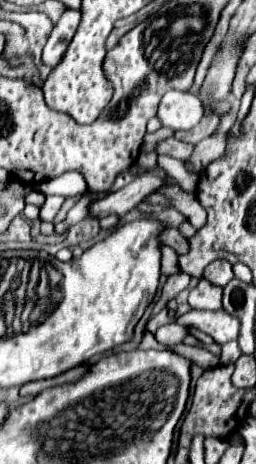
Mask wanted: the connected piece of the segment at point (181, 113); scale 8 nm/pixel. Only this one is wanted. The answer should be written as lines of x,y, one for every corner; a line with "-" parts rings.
169,90
159,104
157,118
171,130
191,130
203,118
203,104
191,92

